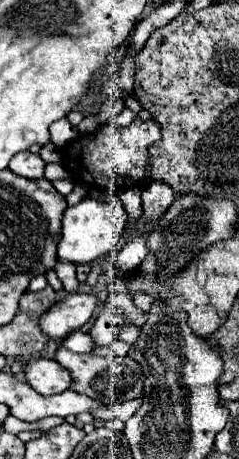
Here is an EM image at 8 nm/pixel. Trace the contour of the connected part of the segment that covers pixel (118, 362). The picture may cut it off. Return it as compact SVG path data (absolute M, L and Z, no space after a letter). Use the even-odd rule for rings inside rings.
M58 349L54 359L70 371L72 375L70 385L72 385L72 391L76 393L82 393L82 395L88 395L106 403L124 403L142 395L142 385L144 385L142 367L138 367L138 363L130 359L128 355L104 359L96 353L72 353L68 349Z

